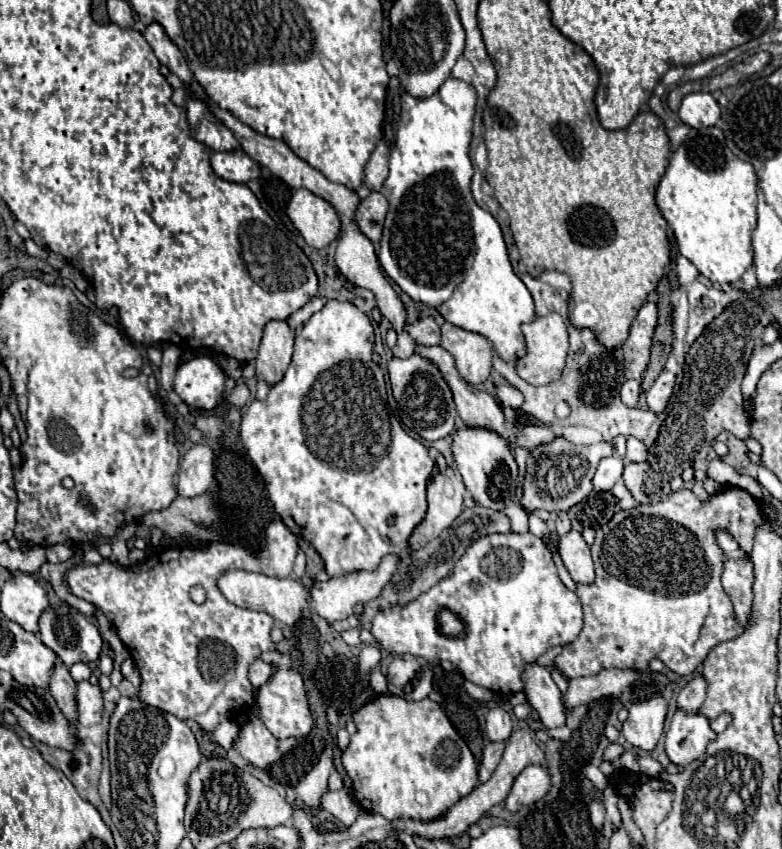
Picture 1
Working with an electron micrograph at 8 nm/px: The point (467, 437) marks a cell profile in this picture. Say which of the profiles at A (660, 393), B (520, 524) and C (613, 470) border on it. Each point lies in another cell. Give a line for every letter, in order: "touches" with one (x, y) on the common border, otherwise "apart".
A: apart
B: touches (506, 504)
C: apart

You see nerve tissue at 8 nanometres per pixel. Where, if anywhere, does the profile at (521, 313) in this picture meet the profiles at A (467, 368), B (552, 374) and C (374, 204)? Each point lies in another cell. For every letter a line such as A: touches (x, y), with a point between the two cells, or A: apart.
A: touches (473, 331)
B: touches (524, 338)
C: touches (385, 215)

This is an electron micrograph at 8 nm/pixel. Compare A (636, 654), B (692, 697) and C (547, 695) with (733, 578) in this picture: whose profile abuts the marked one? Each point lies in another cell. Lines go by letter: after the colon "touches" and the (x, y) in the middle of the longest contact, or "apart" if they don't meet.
A: touches (723, 565)
B: apart
C: apart

